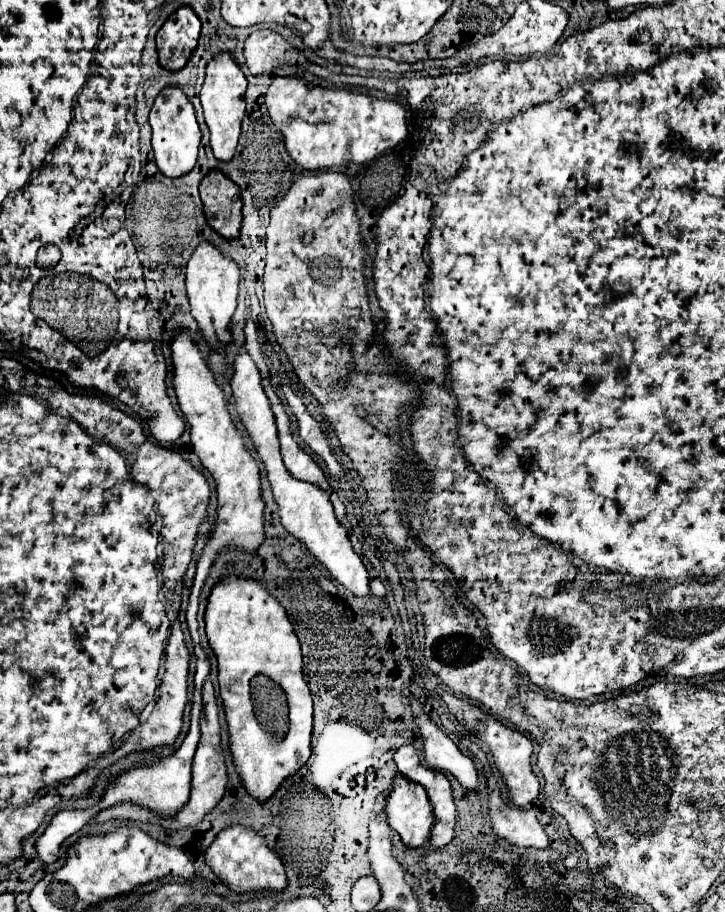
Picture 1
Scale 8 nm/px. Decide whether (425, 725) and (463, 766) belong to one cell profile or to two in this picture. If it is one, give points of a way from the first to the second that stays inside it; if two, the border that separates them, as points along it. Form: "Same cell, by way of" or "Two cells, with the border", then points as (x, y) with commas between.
Same cell, by way of (440, 749)

